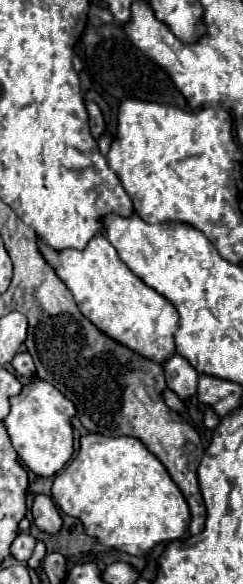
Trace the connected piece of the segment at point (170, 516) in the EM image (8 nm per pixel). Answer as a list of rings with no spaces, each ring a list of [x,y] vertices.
[[[95,433],[81,437],[79,455],[55,475],[53,501],[61,507],[65,515],[79,519],[85,533],[95,537],[101,545],[113,547],[135,557],[147,555],[159,543],[181,539],[191,521],[189,505],[179,487],[173,483],[171,475],[167,473],[163,463],[135,437],[115,439]]]

